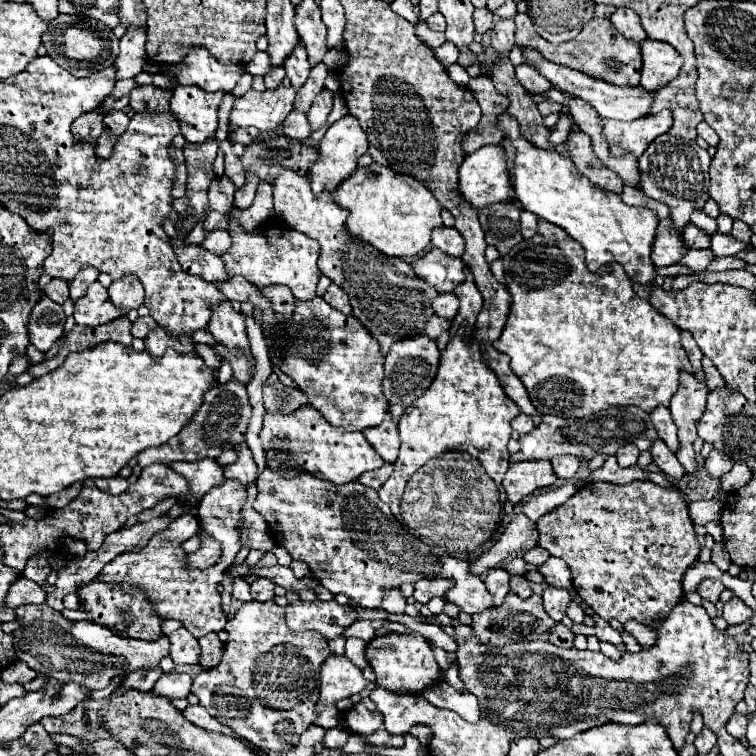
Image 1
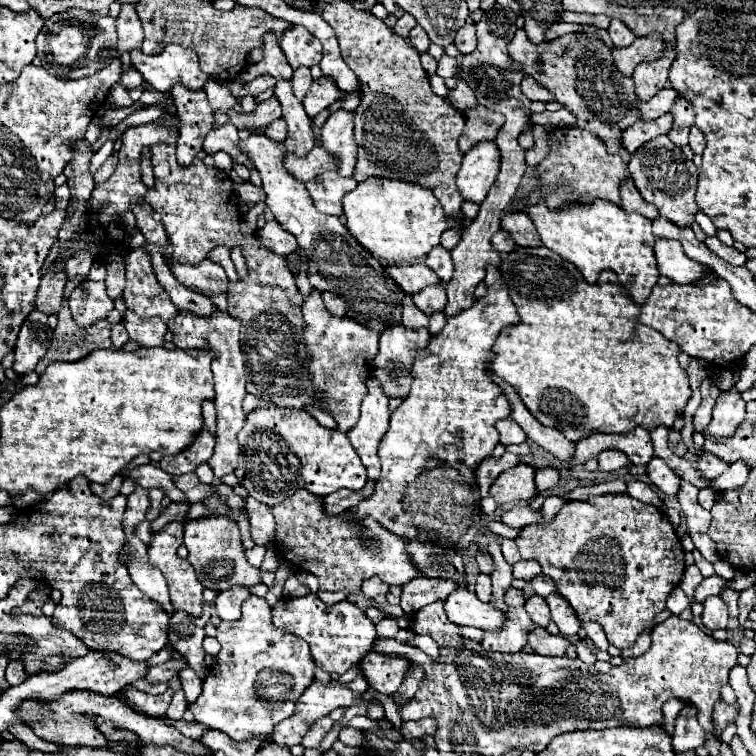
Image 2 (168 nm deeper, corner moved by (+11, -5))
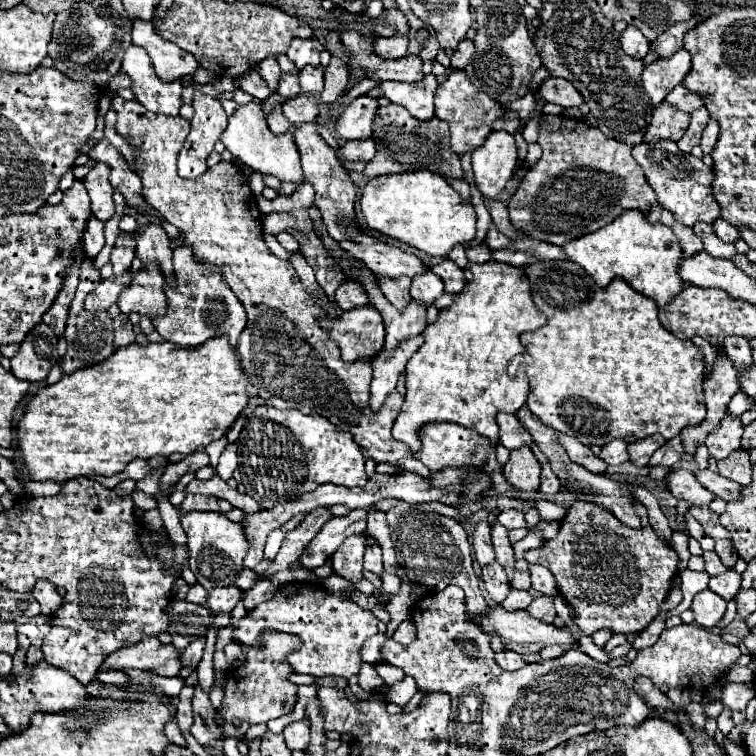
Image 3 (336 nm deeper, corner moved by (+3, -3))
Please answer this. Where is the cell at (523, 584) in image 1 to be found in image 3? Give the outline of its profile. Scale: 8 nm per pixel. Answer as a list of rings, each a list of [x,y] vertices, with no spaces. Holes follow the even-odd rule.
[[[510,590],[510,594],[506,596],[506,600],[500,604],[504,610],[512,612],[512,610],[526,610],[526,606],[530,606],[532,602],[532,594],[530,592],[522,592],[522,590]]]

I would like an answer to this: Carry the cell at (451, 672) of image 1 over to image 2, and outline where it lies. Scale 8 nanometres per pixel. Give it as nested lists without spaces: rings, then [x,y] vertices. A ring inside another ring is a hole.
[[[416,636],[416,638],[412,638],[412,640],[408,640],[412,646],[416,646],[416,648],[420,648],[424,654],[428,654],[434,662],[440,658],[440,650],[438,650],[438,644],[434,642],[434,638],[432,636]]]

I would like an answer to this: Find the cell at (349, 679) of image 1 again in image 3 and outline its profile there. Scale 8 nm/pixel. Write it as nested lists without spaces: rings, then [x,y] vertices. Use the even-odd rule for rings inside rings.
[[[300,720],[294,722],[290,726],[284,728],[284,738],[286,738],[286,746],[290,750],[304,750],[310,742],[310,730],[308,730],[308,720]]]

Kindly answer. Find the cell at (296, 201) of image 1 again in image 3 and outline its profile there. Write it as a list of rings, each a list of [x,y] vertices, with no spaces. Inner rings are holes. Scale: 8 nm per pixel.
[[[250,102],[250,104],[238,106],[234,110],[234,114],[228,118],[228,128],[220,140],[232,152],[234,158],[242,160],[254,172],[272,174],[282,182],[298,182],[298,184],[304,182],[304,174],[300,170],[300,154],[296,150],[296,142],[294,142],[292,134],[290,132],[286,132],[282,136],[272,134],[266,124],[266,116],[264,116],[260,104]]]

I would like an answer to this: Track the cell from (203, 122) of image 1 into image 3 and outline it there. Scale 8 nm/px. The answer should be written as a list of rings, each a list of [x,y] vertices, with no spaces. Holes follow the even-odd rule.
[[[196,90],[192,106],[192,130],[178,156],[178,176],[184,180],[194,180],[208,170],[206,158],[214,150],[214,144],[220,140],[220,134],[228,122],[228,116],[222,110],[218,98]]]

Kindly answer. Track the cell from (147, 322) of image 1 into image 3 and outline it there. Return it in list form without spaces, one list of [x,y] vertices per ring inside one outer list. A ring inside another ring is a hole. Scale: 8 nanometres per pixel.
[[[120,314],[114,320],[114,344],[116,348],[130,346],[134,342],[134,332],[132,332],[132,322],[126,314]]]

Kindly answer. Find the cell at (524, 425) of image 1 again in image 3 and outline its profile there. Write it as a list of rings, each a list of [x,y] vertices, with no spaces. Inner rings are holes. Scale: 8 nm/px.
[[[498,414],[496,416],[496,422],[498,422],[498,438],[500,438],[500,444],[508,450],[514,450],[516,446],[532,446],[532,438],[530,434],[520,428],[520,422],[514,414]]]

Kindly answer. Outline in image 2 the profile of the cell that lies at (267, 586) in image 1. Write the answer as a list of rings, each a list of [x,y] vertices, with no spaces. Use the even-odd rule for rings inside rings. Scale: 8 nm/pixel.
[[[232,586],[224,592],[220,592],[220,596],[216,598],[216,614],[222,620],[240,620],[242,616],[242,604],[250,598],[250,590],[246,586]]]

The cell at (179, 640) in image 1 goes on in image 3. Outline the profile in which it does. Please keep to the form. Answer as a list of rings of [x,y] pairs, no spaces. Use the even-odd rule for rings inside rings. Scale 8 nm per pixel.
[[[196,686],[192,710],[194,710],[194,724],[192,724],[190,732],[198,742],[210,742],[210,740],[224,738],[224,730],[216,722],[216,710],[214,710],[208,694],[200,686]]]

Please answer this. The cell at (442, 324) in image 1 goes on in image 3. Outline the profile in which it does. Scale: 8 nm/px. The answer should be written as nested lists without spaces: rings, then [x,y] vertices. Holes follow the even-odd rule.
[[[378,276],[378,286],[382,290],[382,294],[386,296],[386,300],[396,306],[402,308],[412,300],[408,294],[408,284],[410,278],[388,278],[388,276]]]

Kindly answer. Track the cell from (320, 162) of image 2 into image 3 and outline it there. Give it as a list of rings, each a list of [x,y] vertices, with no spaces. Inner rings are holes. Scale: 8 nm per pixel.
[[[368,138],[368,140],[352,140],[352,142],[346,142],[342,148],[340,148],[340,158],[342,160],[372,160],[376,154],[376,140],[374,138]]]

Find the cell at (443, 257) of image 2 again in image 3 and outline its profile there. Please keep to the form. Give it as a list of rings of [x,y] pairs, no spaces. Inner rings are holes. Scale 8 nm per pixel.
[[[444,258],[440,264],[432,266],[432,272],[438,278],[442,278],[444,292],[448,292],[448,294],[458,294],[464,288],[464,284],[466,284],[464,272],[452,260],[448,260],[448,258]]]

